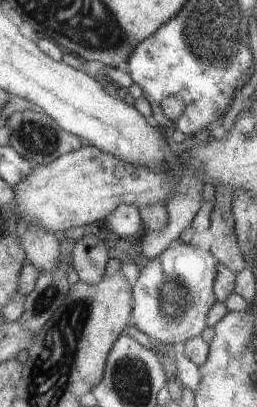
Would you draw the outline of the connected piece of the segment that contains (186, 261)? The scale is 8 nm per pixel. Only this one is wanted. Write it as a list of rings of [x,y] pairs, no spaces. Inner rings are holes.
[[[190,243],[168,246],[139,271],[131,287],[133,306],[129,313],[130,325],[155,339],[159,347],[178,347],[187,339],[199,336],[206,327],[206,313],[213,301],[216,301],[213,281],[218,264],[209,251],[196,249]]]

